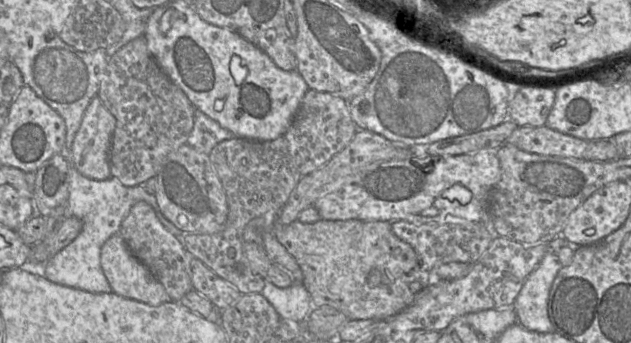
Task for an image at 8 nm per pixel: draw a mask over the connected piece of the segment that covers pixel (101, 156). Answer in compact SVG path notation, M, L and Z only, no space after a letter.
M96 95L85 110L72 144L71 164L83 176L94 180L112 176L109 151L115 127L116 118Z

